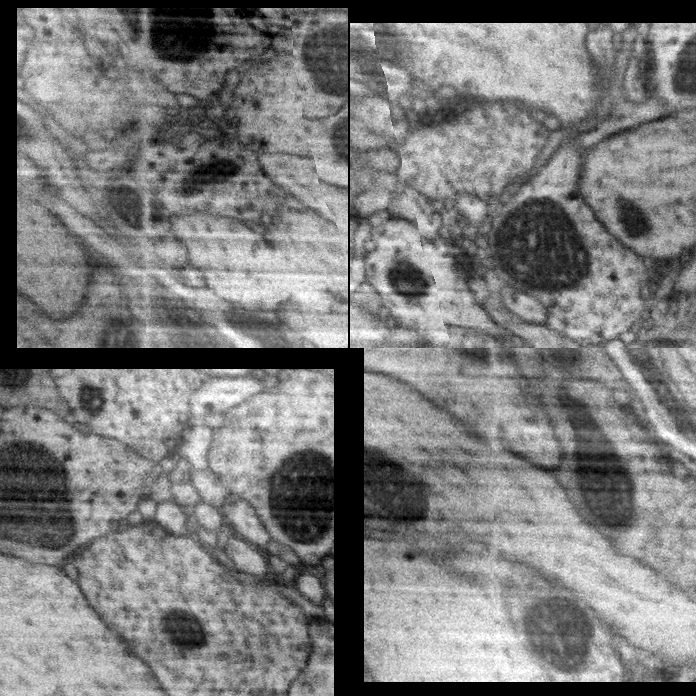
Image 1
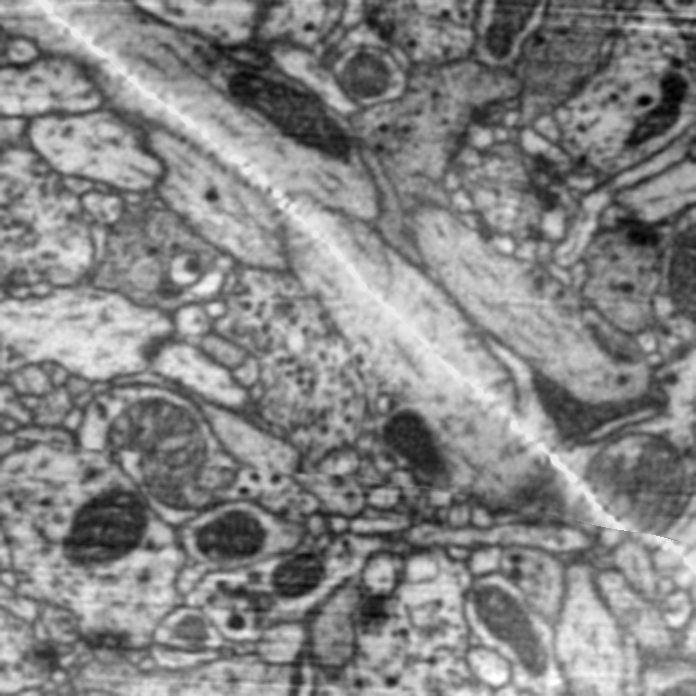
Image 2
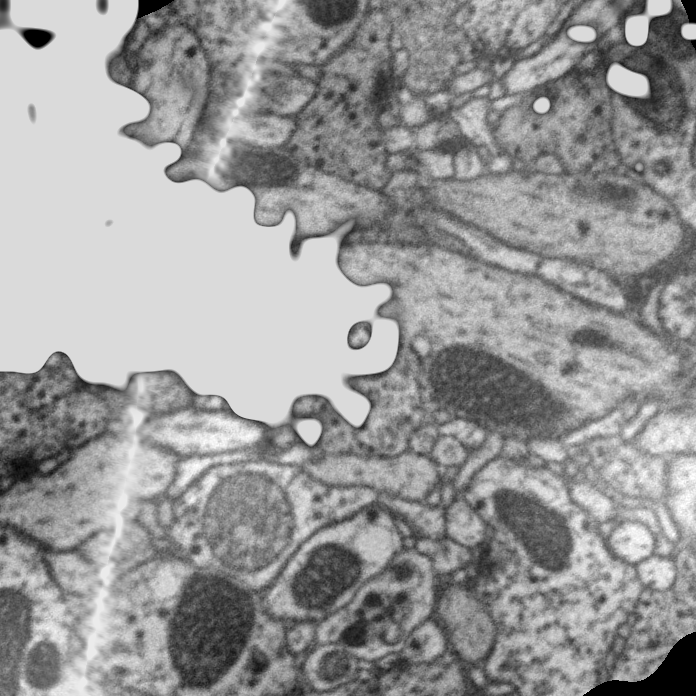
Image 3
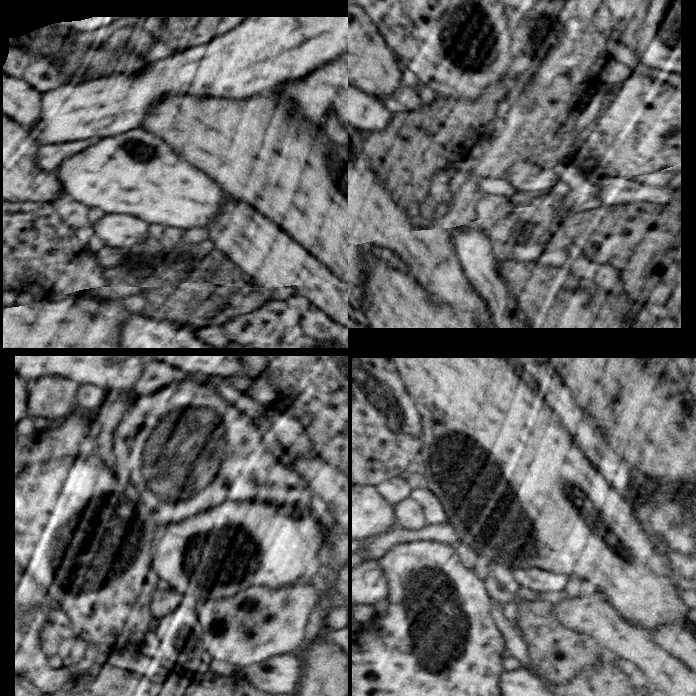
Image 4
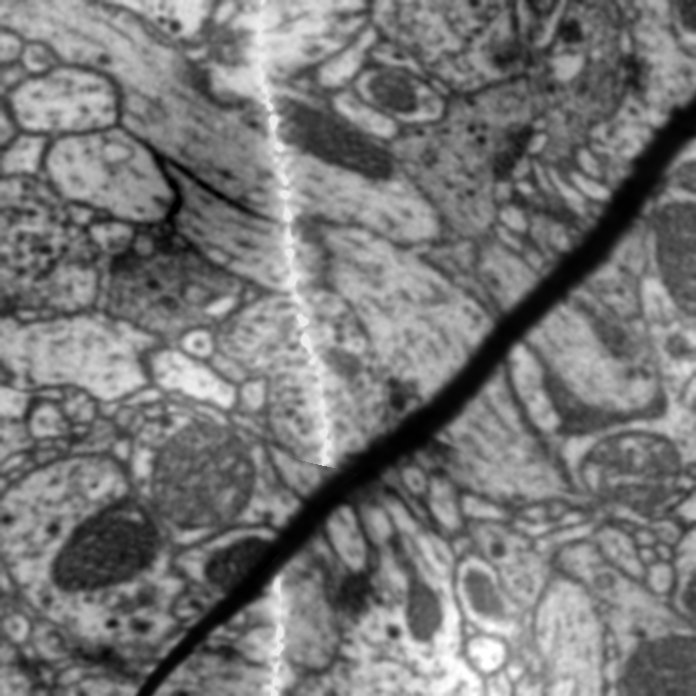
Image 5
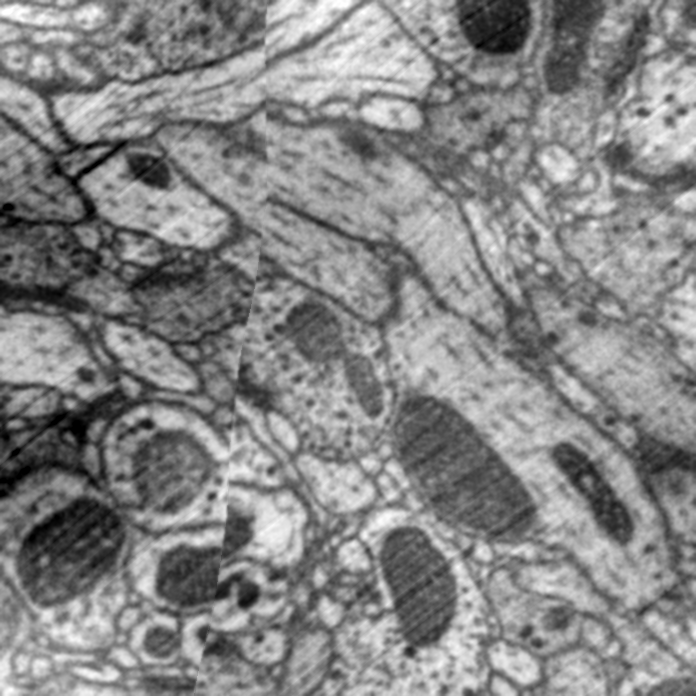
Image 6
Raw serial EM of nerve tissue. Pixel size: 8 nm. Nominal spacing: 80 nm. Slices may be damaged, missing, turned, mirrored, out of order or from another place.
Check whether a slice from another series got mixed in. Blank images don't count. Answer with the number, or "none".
1

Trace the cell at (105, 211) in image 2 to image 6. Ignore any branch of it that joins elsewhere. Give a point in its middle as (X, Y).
(133, 248)

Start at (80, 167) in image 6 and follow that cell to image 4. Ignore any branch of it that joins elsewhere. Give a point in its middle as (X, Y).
(51, 157)

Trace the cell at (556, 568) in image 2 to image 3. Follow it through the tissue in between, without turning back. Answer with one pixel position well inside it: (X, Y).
(622, 464)

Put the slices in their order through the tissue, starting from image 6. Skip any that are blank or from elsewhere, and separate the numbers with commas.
6, 4, 3, 5, 2

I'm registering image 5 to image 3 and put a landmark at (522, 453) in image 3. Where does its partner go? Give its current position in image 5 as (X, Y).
(425, 507)

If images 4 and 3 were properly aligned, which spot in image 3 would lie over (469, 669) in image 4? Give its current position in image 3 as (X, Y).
(592, 556)

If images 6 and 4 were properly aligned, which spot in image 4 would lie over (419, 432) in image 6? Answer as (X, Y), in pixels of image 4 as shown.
(455, 469)

